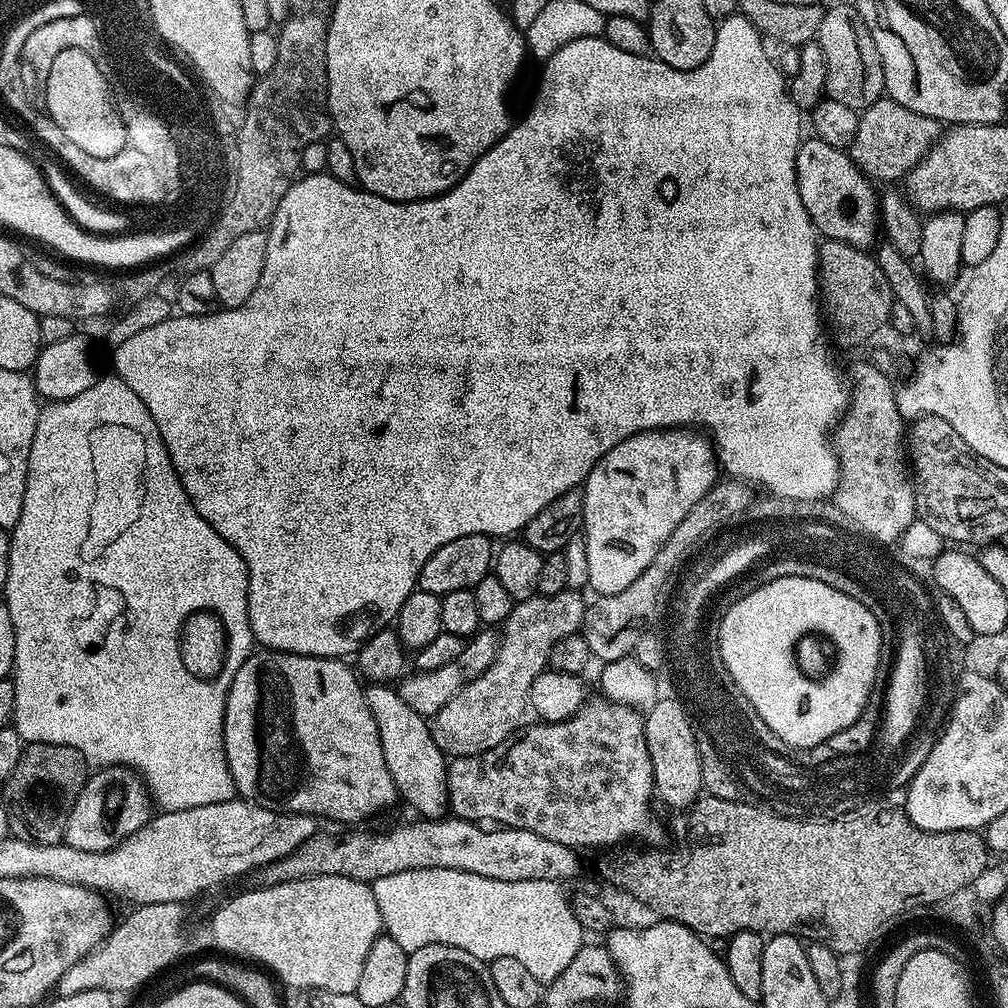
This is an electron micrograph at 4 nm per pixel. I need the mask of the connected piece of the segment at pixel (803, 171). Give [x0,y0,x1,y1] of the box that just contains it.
[796,138,881,250]

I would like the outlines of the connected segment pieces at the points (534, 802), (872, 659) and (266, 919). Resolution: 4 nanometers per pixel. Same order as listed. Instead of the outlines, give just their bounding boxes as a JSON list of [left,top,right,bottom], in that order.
[[448,698,664,850],[719,576,880,749],[212,876,382,994]]

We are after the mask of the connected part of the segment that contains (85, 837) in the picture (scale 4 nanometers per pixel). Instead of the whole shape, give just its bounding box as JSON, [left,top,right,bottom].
[63,764,154,852]

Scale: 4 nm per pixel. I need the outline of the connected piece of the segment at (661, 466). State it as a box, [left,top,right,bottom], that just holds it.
[582,428,718,596]

